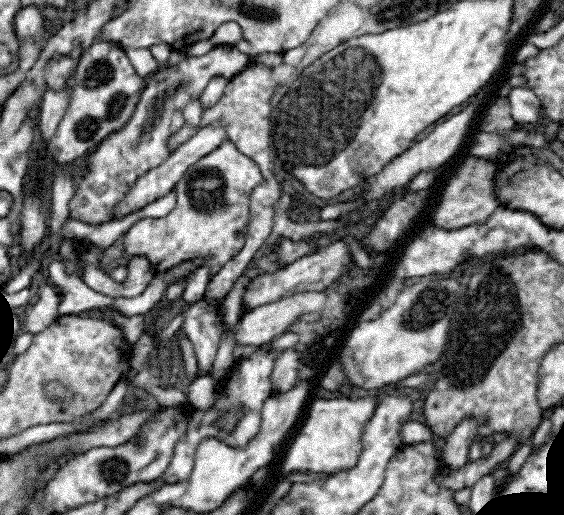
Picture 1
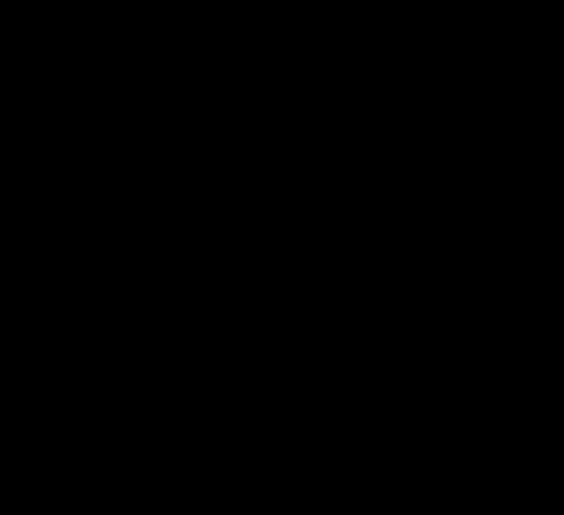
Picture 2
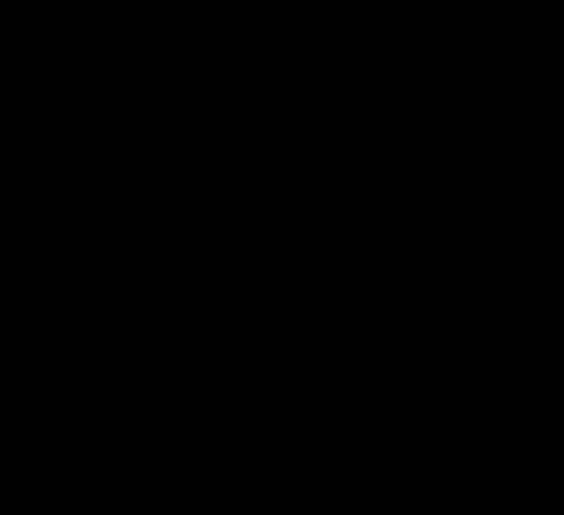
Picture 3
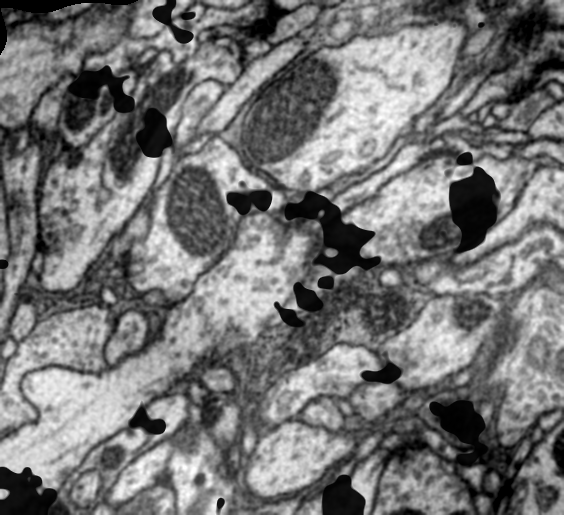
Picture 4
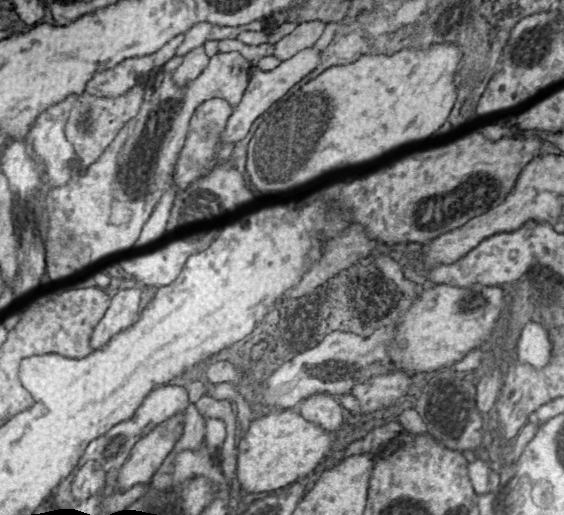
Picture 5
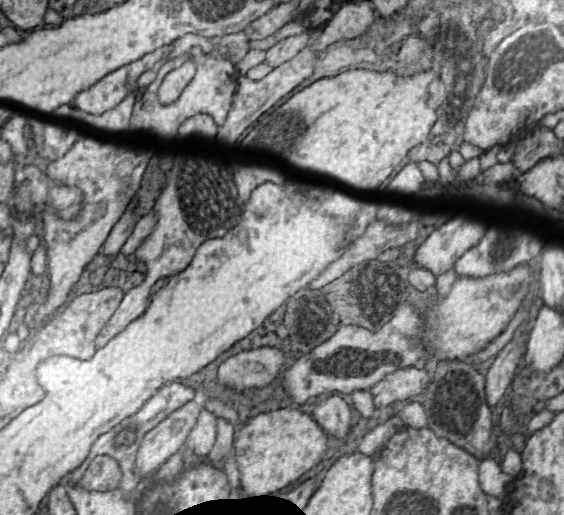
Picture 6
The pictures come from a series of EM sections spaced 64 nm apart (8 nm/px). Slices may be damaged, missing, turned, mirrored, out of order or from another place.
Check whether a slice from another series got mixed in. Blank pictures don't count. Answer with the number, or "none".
none

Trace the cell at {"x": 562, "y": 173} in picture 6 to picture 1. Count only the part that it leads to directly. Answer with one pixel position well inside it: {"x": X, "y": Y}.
{"x": 527, "y": 107}

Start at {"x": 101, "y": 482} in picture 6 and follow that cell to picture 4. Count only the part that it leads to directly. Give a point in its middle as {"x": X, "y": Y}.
{"x": 87, "y": 490}

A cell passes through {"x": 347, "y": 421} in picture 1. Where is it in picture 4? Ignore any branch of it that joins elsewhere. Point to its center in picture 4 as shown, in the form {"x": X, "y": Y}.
{"x": 292, "y": 457}

